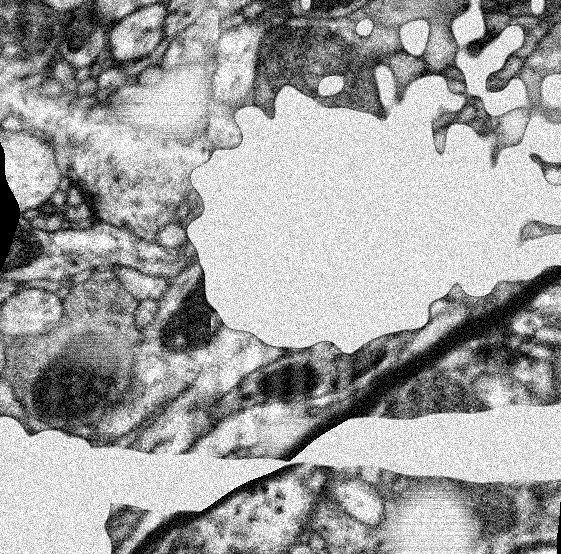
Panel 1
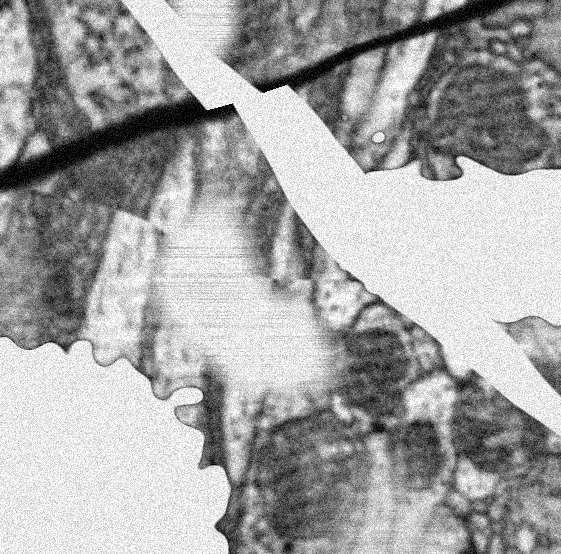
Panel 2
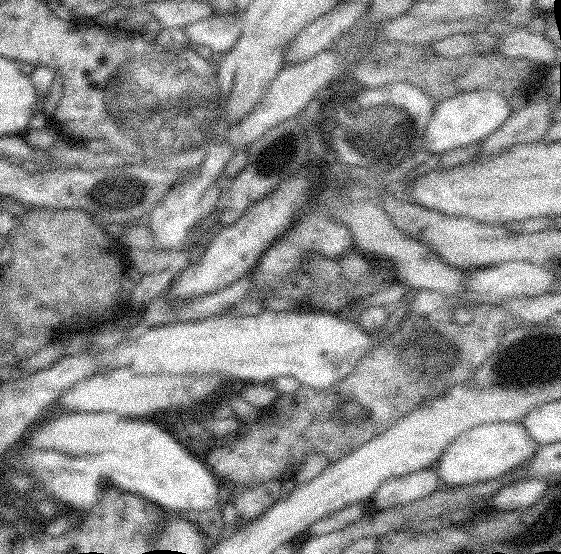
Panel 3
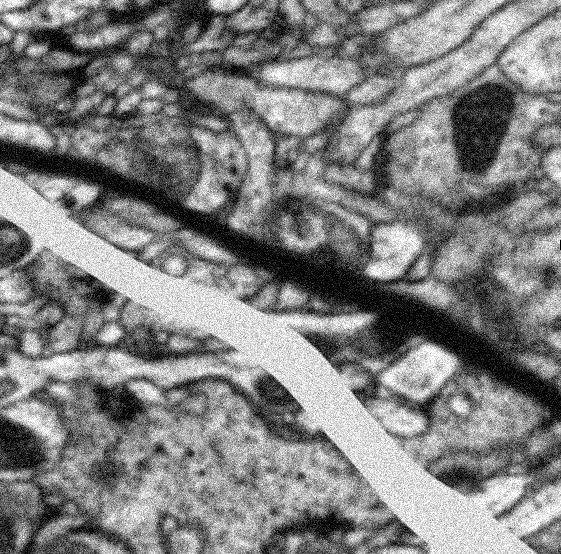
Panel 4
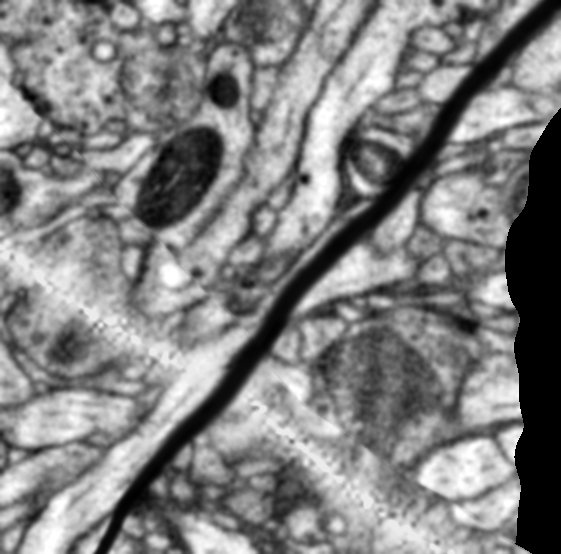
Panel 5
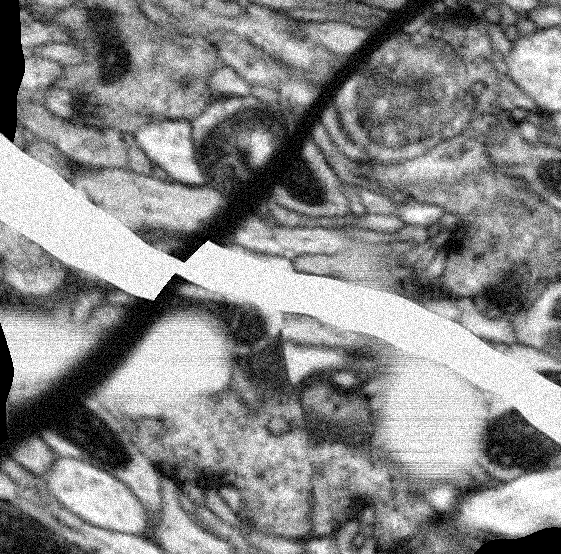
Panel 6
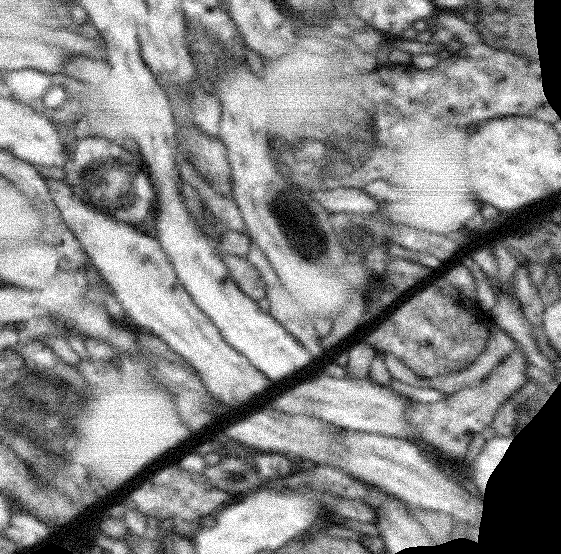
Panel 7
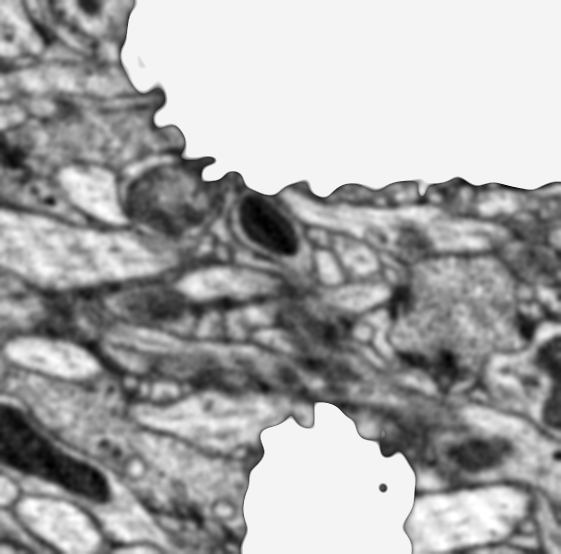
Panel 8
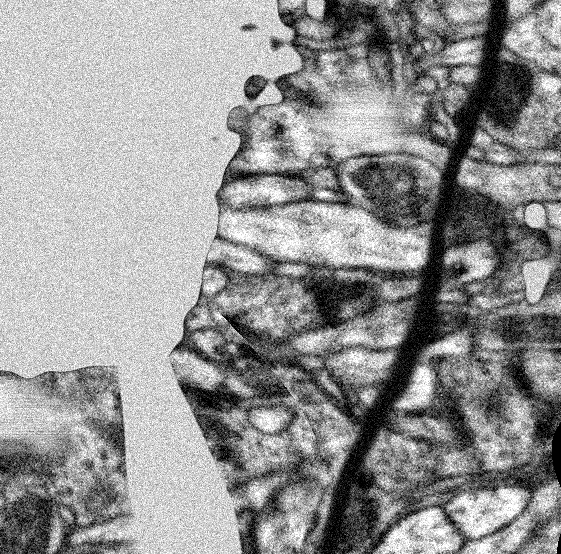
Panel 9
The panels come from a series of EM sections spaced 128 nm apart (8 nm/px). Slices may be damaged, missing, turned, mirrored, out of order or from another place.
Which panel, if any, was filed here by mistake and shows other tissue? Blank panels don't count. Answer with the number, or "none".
2

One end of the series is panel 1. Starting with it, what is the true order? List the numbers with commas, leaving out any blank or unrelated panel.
1, 5, 7, 3, 8, 6, 4, 9

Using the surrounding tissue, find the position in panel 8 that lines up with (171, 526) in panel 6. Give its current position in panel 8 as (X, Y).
(141, 550)

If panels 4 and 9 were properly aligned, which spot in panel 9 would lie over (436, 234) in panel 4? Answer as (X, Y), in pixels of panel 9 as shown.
(473, 183)

